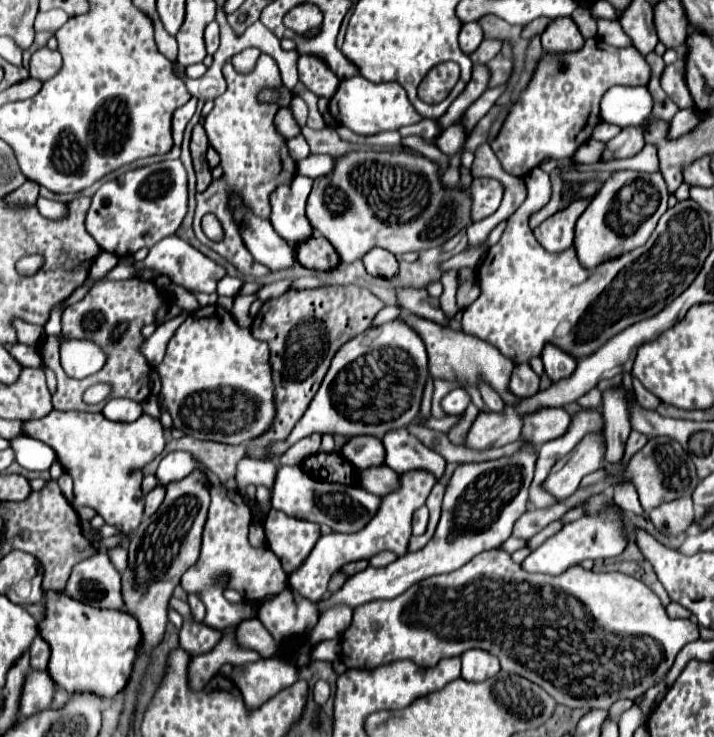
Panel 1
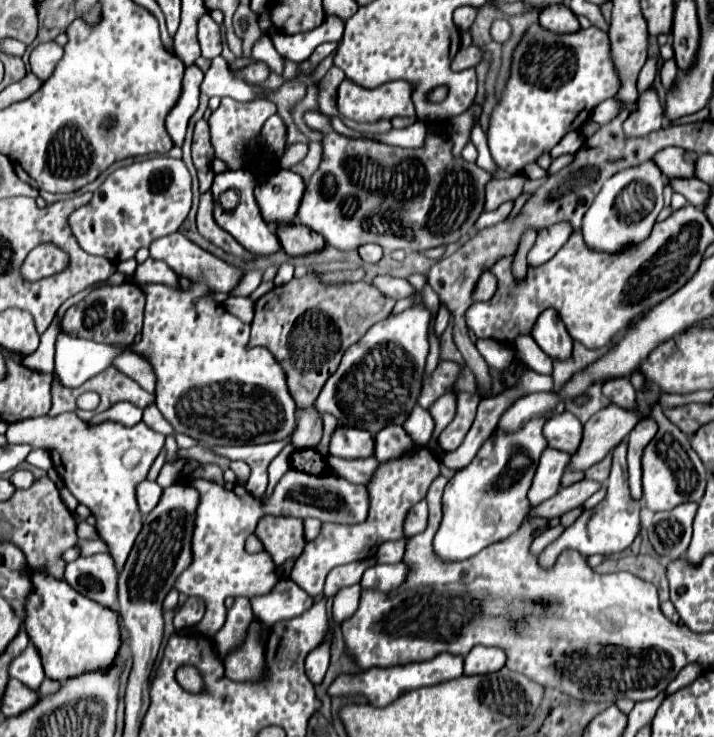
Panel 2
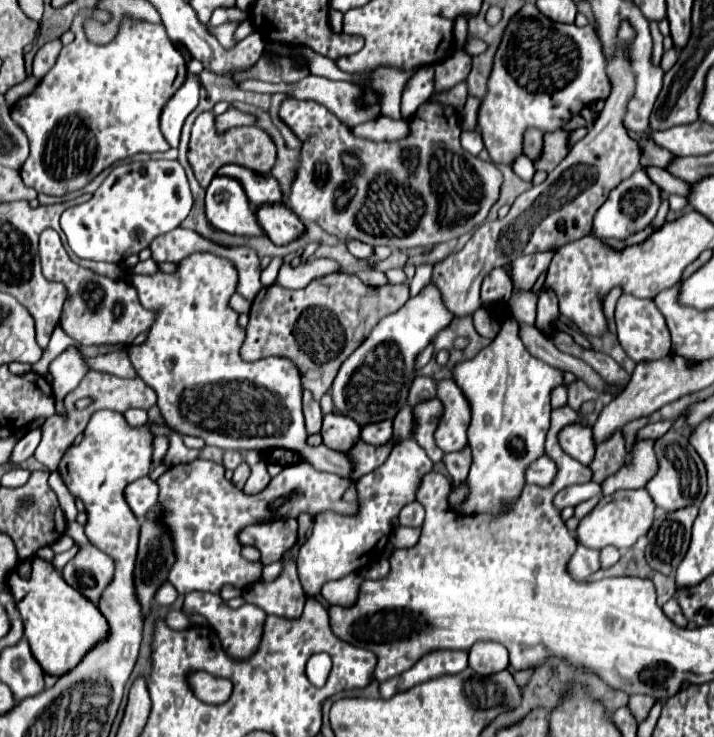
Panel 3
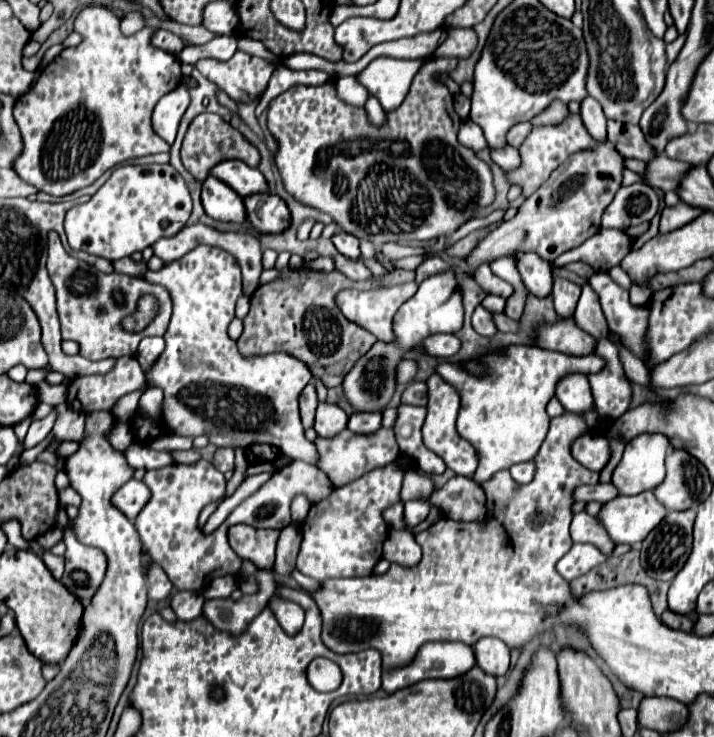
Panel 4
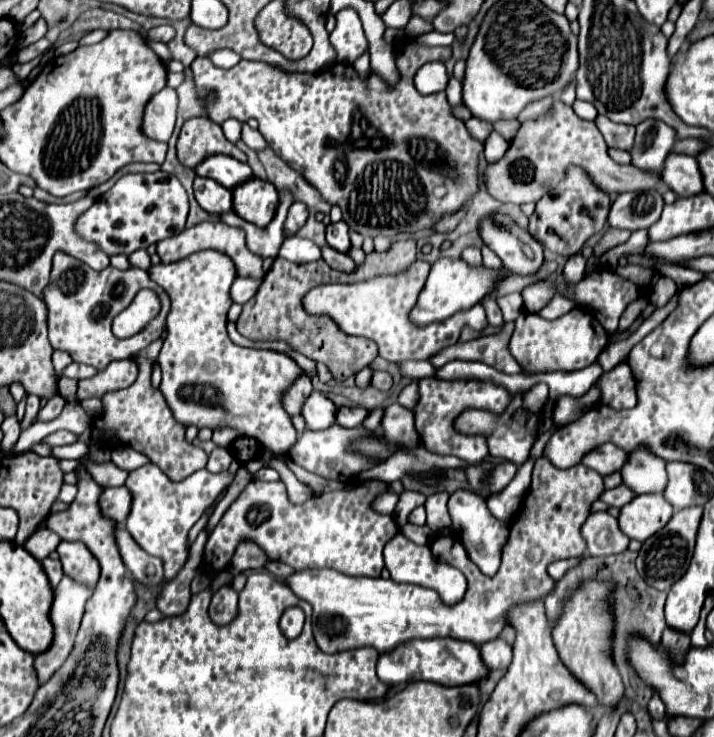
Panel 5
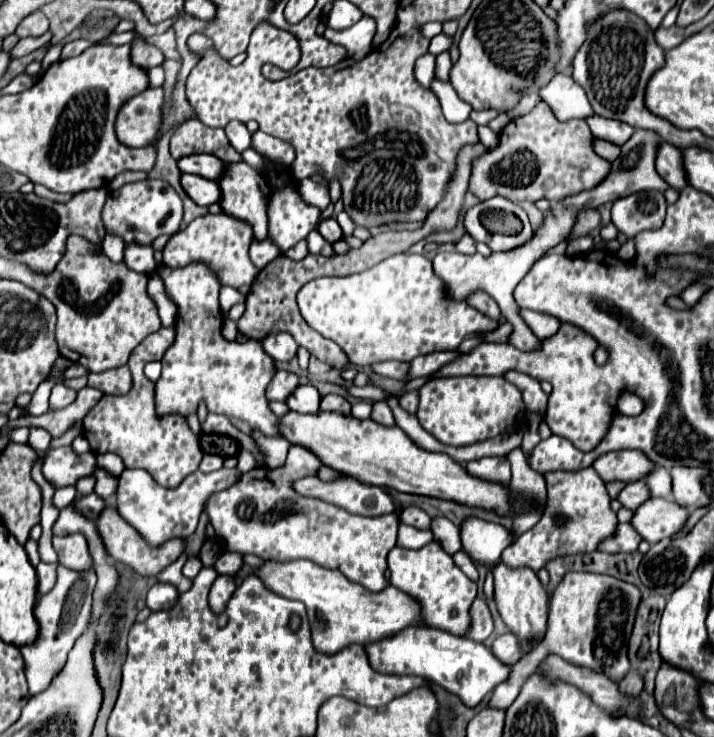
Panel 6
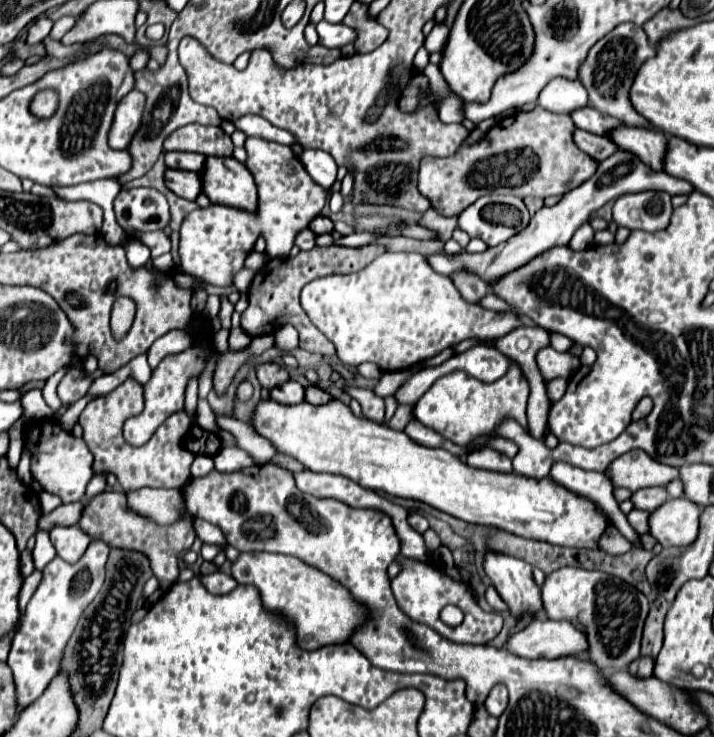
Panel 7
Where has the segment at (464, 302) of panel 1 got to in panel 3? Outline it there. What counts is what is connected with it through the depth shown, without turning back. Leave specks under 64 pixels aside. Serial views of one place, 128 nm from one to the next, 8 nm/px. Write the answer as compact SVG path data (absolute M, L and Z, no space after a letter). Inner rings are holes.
M502 268L492 270L484 278L484 284L482 284L484 302L506 302L510 298L510 294L512 294L512 280Z

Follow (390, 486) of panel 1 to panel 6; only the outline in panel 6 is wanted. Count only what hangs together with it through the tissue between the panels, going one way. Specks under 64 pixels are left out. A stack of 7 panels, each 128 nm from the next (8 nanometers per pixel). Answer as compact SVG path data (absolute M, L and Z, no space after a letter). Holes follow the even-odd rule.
M188 264L188 268L158 266L156 274L178 308L176 338L162 358L162 376L156 382L156 412L160 416L190 416L204 400L212 414L240 418L264 436L280 436L280 418L270 410L266 398L266 388L278 368L260 342L230 342L222 336L218 300L222 284L212 276L212 270L204 264Z

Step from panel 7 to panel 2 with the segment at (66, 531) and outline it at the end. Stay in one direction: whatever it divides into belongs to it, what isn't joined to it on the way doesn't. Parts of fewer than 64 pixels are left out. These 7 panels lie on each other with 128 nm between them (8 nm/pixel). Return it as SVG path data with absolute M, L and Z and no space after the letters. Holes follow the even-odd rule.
M92 554L66 566L64 580L82 596L106 608L116 608L118 570L110 554Z

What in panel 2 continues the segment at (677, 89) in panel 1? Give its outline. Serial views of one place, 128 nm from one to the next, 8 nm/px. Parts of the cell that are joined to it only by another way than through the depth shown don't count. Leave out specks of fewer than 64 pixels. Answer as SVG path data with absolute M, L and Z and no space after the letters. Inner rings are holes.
M666 60L662 70L660 70L660 76L662 76L662 86L668 90L672 88L672 80L676 80L676 74L678 74L678 68L676 68L676 60Z

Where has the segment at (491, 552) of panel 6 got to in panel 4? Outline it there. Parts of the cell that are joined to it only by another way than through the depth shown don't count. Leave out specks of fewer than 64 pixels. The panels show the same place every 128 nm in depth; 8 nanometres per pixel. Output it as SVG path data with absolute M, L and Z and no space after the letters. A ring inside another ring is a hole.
M468 476L450 478L440 490L432 494L430 502L442 508L452 520L482 520L486 514L484 490Z

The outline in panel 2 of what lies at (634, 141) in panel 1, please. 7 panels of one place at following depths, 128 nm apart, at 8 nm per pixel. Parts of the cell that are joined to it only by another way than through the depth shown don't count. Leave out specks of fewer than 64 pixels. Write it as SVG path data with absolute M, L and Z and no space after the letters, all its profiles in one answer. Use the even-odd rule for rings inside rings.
M648 90L638 100L638 110L628 116L624 122L626 136L648 136L654 130L660 130L664 122L664 108L658 102L654 90Z

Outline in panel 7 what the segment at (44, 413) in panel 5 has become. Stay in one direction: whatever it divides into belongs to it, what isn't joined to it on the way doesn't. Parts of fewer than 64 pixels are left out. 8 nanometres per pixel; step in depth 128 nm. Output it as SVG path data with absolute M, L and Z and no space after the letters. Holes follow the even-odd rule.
M70 368L68 374L62 378L62 382L58 384L58 396L62 400L62 404L74 404L76 400L80 400L86 390L90 388L92 380L84 378L82 370L74 370Z

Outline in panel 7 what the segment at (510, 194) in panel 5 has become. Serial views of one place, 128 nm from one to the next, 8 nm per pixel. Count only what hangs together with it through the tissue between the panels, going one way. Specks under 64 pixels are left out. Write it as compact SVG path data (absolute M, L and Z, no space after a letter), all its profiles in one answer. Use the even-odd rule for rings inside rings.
M540 106L532 112L516 112L496 122L482 142L460 148L454 156L426 156L420 162L418 188L444 216L458 214L486 194L514 194L520 198L564 196L564 192L592 178L598 164L576 148L572 140L574 130L576 124L572 124L568 114L552 114Z

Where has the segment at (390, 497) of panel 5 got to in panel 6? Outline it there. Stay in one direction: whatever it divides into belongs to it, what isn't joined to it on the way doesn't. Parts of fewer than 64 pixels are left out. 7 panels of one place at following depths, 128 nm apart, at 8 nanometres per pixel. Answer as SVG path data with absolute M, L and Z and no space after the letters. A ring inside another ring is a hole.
M308 476L308 478L294 480L292 488L302 496L322 498L340 508L346 508L352 514L376 516L376 514L396 512L390 496L382 488L360 484L358 480L352 478L322 482L316 476Z

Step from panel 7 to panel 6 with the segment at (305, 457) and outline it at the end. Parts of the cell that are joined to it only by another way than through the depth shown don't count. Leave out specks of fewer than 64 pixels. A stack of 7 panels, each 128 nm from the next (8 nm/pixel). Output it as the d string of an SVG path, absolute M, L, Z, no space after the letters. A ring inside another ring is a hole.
M288 412L284 418L280 418L280 432L288 442L302 444L316 452L326 466L344 472L364 484L386 486L410 494L448 498L462 504L496 510L498 514L510 514L506 486L472 478L446 454L434 454L418 448L398 426L384 428L374 420L358 420L354 416L336 412Z

